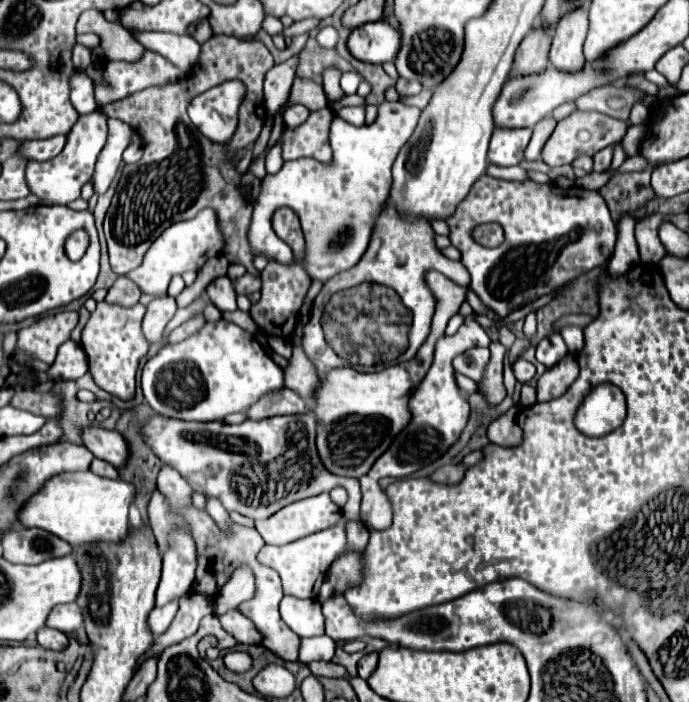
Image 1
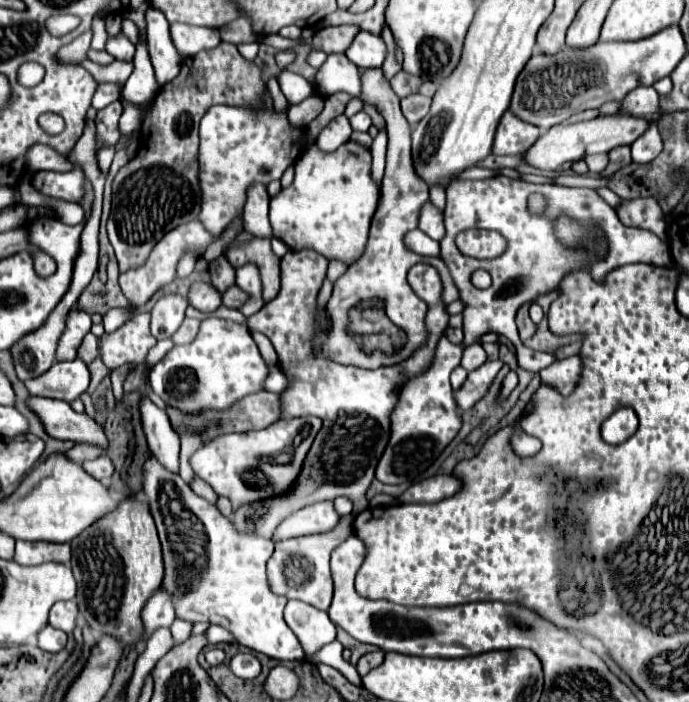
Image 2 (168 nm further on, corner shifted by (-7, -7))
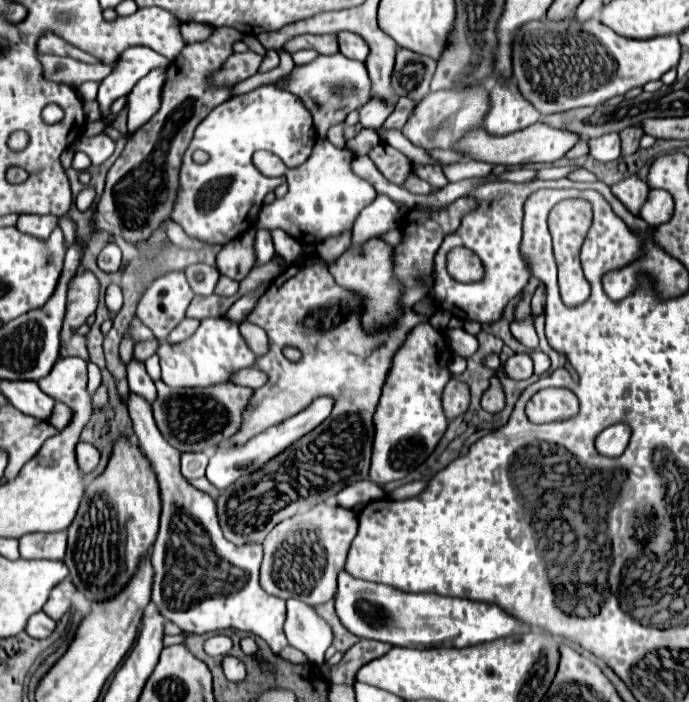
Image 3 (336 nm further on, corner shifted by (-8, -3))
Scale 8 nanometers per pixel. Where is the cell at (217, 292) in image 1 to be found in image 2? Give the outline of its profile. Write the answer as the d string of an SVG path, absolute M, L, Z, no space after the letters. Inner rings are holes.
M219 256L209 264L209 276L219 294L225 294L225 290L235 284L235 268L227 262L225 256Z

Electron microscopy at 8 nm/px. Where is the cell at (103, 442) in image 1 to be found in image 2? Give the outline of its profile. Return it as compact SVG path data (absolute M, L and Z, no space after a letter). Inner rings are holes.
M33 396L29 398L29 408L37 412L49 436L59 440L71 440L75 444L91 444L101 448L103 454L107 452L109 444L103 426L91 420L87 414L75 412L67 402Z

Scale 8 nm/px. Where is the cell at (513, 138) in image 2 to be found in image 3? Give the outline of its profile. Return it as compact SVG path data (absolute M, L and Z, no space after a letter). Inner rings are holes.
M514 78L496 80L490 90L490 110L484 116L484 128L490 134L504 136L538 120L540 112L520 94Z

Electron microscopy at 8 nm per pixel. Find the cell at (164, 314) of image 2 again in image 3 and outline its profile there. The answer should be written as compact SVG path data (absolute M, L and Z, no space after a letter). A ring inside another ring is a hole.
M168 272L144 292L138 302L136 316L146 324L158 340L164 340L174 326L178 326L192 302L194 292L184 272Z

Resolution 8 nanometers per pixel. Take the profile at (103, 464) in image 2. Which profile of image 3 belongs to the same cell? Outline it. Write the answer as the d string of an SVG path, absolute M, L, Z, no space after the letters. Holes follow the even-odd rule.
M88 442L76 444L76 462L84 474L92 472L96 468L98 460L100 460L100 454L96 452L96 448L92 444L88 444Z

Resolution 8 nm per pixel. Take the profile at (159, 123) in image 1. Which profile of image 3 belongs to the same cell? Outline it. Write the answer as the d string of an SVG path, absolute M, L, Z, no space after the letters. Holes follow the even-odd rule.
M214 28L210 38L188 44L176 60L166 68L162 86L160 110L138 130L134 130L122 154L112 164L106 176L106 188L92 214L94 230L106 230L112 236L122 236L128 242L148 240L172 214L176 200L178 170L184 150L188 148L196 126L222 102L230 98L230 88L212 88L208 78L232 54L232 44L242 38L236 28Z

